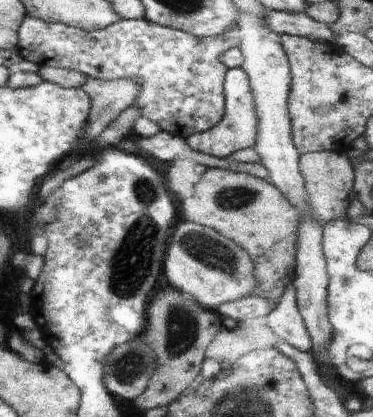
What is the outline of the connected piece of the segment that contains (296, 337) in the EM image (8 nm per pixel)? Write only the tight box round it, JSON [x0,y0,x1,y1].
[267,284,312,351]

